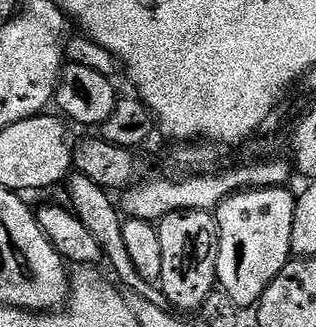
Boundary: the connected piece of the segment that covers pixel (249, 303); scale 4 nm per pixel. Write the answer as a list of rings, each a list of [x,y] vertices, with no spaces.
[[[286,187],[238,191],[218,207],[218,287],[236,305],[253,308],[258,298],[292,258],[292,217],[295,192]]]

